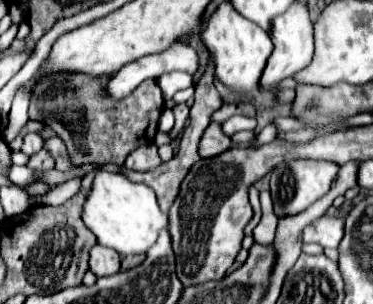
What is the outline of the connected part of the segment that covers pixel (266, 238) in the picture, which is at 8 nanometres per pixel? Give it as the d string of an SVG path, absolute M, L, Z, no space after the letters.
M262 191L260 193L260 201L262 201L262 219L256 225L256 229L254 229L254 241L260 243L260 245L272 245L278 217L274 215L272 199L270 199L270 193L268 191Z

